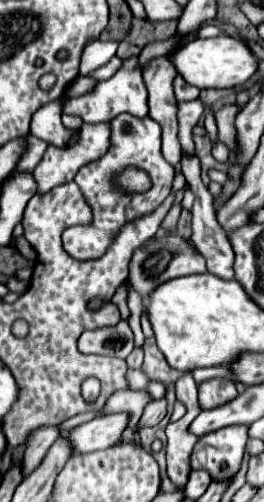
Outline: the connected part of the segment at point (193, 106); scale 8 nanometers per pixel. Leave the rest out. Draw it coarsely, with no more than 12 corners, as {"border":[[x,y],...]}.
{"border":[[200,100],[178,102],[182,152],[196,152],[192,128],[204,112]]}

